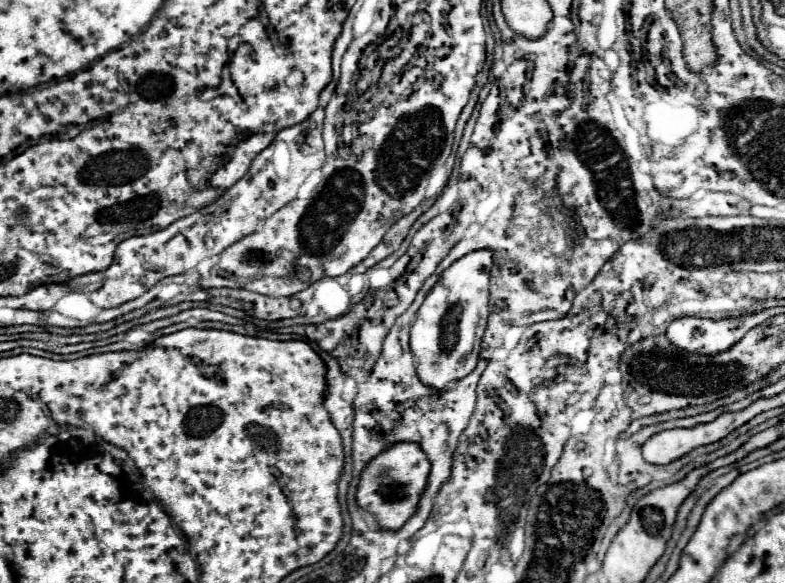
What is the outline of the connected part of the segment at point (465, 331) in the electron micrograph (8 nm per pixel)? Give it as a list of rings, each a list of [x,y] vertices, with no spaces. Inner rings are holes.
[[[477,249],[451,263],[425,297],[411,325],[411,351],[419,357],[419,379],[441,391],[449,383],[469,375],[479,361],[479,345],[489,317],[489,271],[493,253]]]

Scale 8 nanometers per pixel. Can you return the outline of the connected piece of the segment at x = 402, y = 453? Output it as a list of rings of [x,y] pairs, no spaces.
[[[397,443],[375,457],[363,471],[357,489],[357,503],[375,513],[381,529],[399,529],[415,511],[419,495],[425,489],[429,475],[429,461],[415,443]]]

